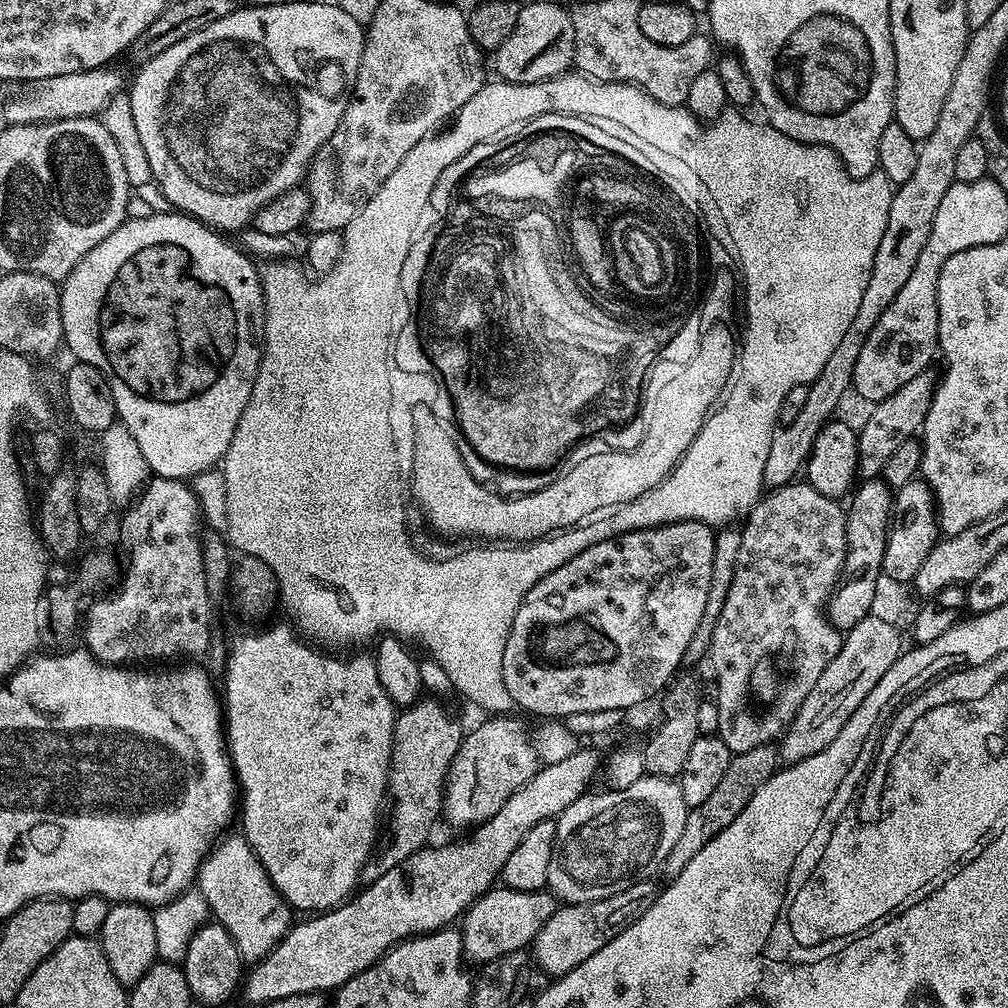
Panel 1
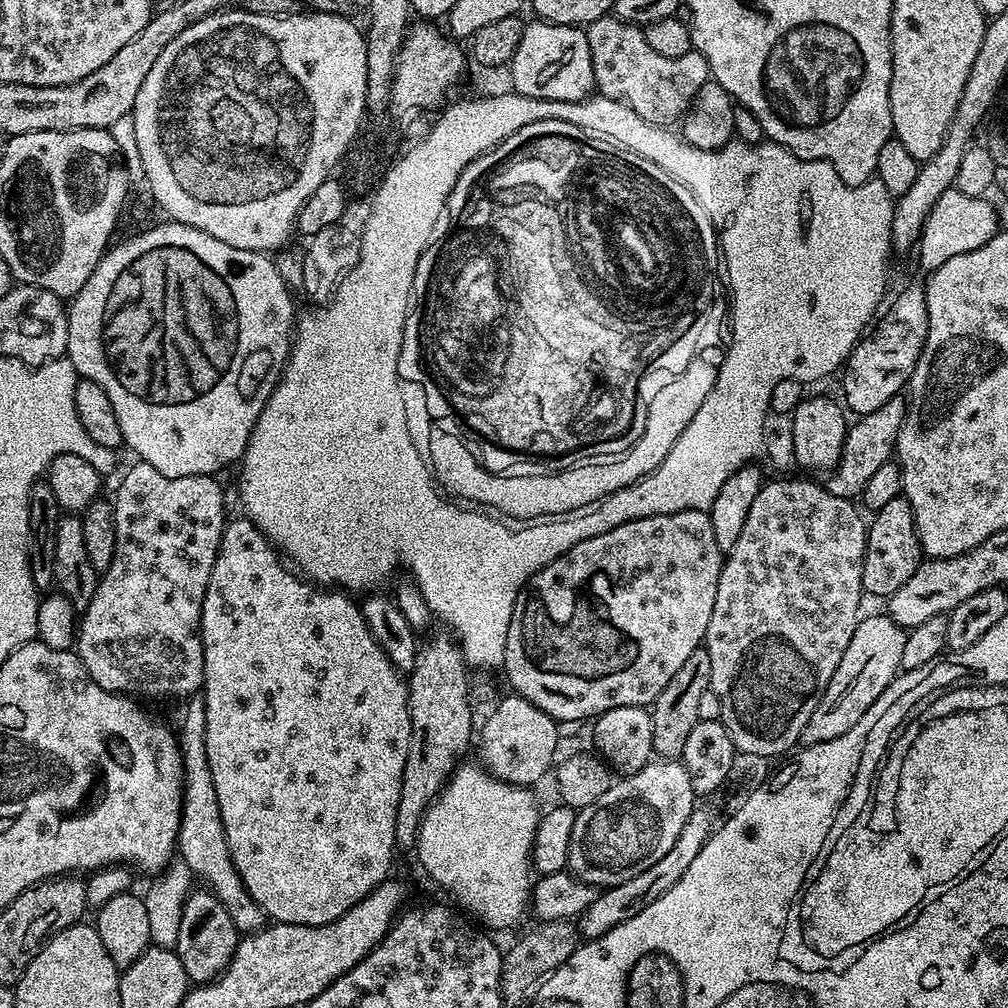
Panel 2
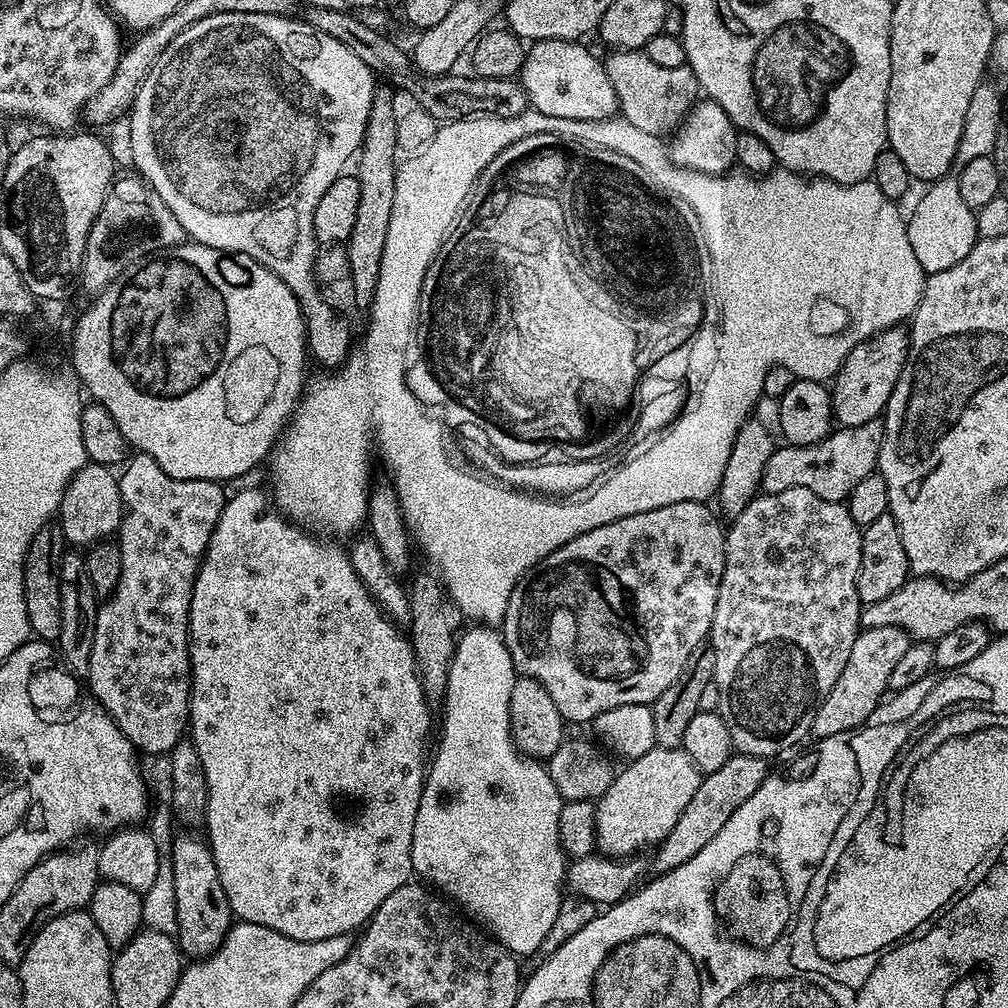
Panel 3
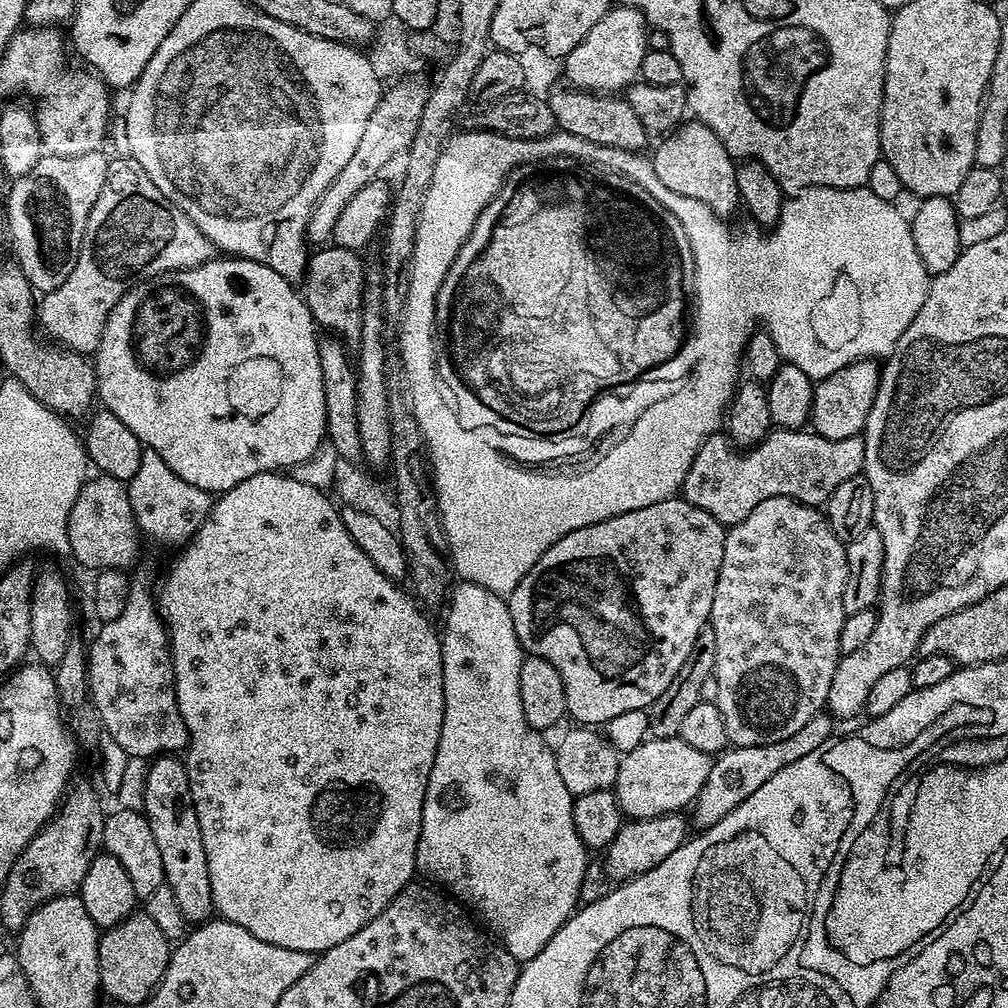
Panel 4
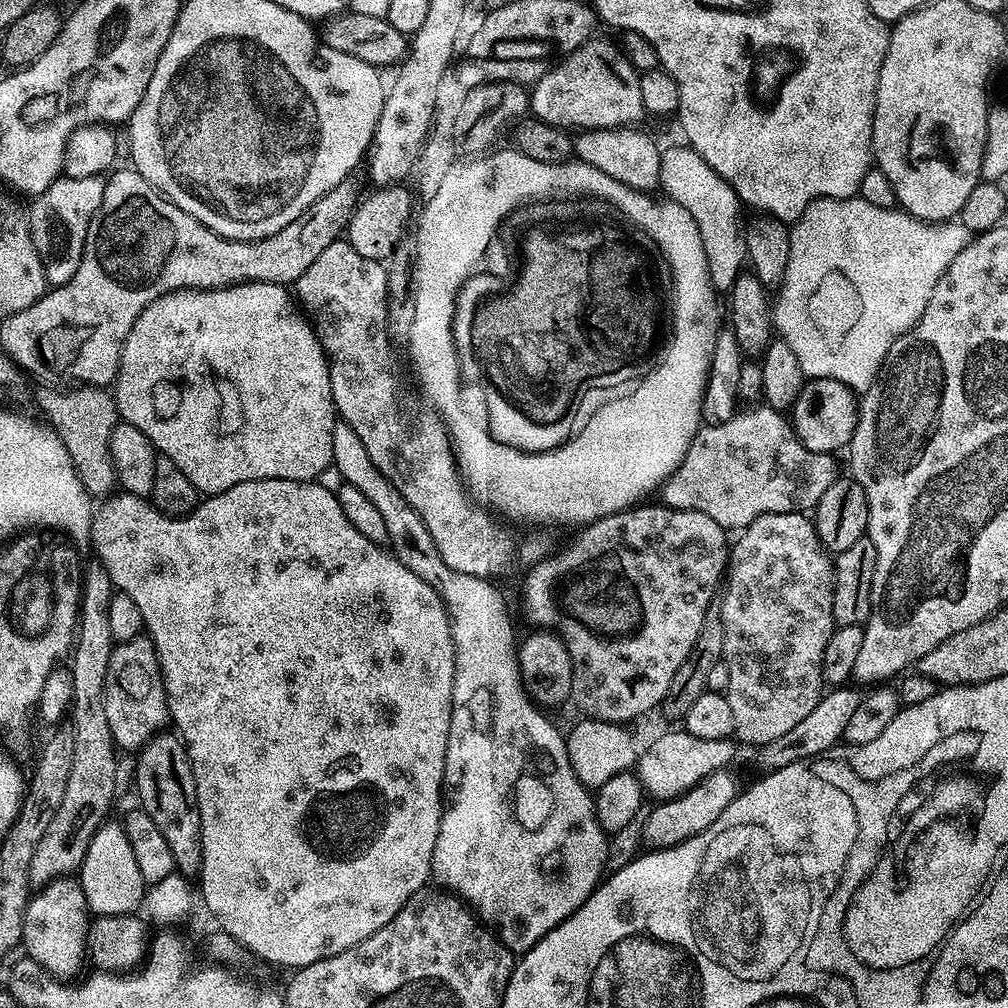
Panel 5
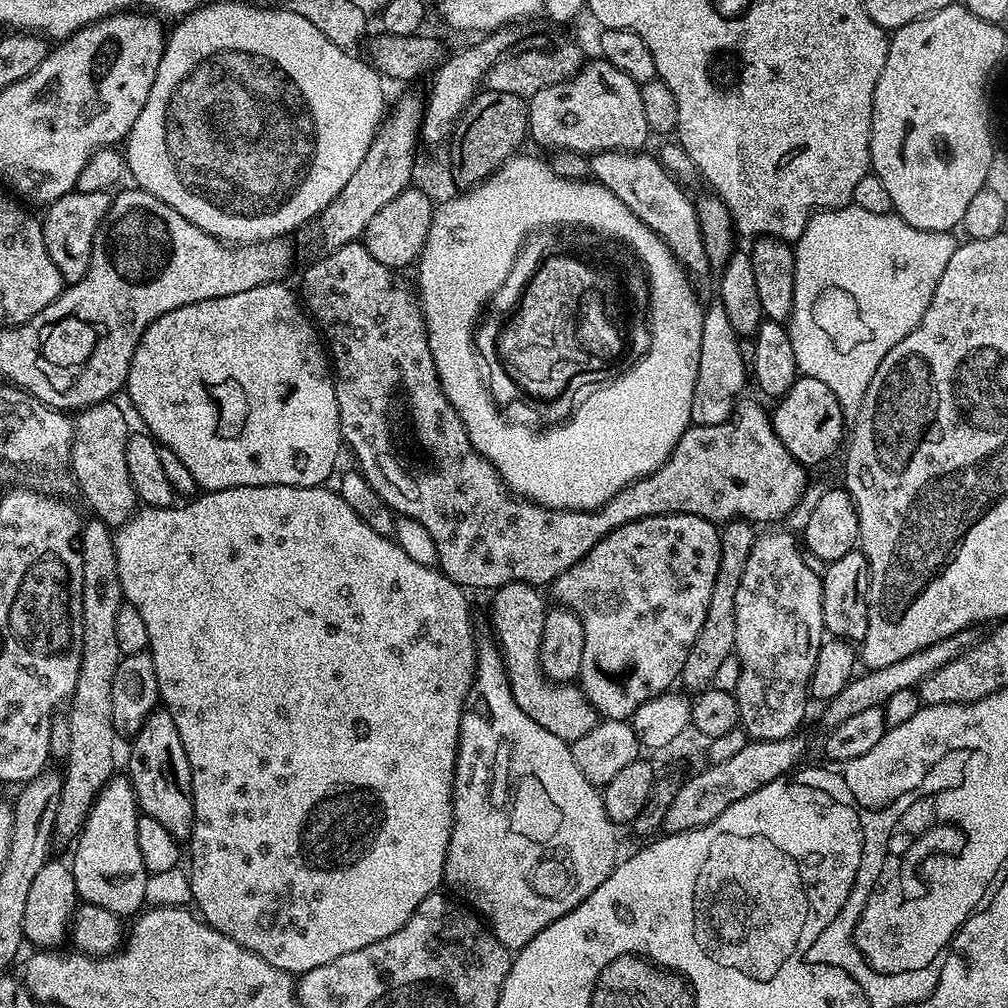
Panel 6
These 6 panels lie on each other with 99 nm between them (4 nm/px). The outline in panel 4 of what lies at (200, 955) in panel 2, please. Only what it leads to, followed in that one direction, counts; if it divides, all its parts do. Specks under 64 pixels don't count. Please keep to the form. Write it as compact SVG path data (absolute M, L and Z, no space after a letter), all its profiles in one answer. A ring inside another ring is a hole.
M172 754L157 756L148 765L148 777L145 780L144 807L142 809L149 820L162 854L162 870L164 883L174 890L174 899L178 901L178 910L182 910L189 925L199 926L214 916L212 907L212 891L210 890L210 870L206 866L206 846L202 842L202 830L198 826L198 814L194 810L194 802L188 785L188 769L183 759Z

